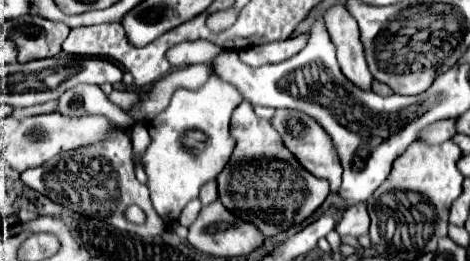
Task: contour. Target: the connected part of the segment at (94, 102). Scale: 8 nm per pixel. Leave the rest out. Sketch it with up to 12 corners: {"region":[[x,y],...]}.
{"region":[[75,85],[59,97],[69,117],[105,115],[129,129],[133,119],[99,85]]}

